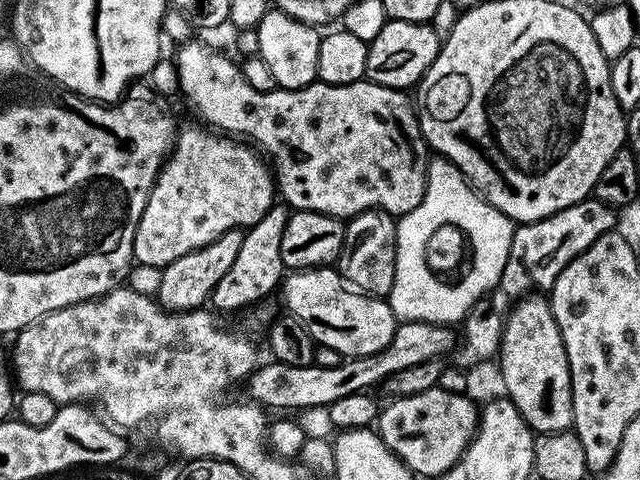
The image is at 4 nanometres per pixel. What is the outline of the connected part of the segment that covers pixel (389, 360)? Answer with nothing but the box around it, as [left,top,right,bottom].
[246,321,458,411]

